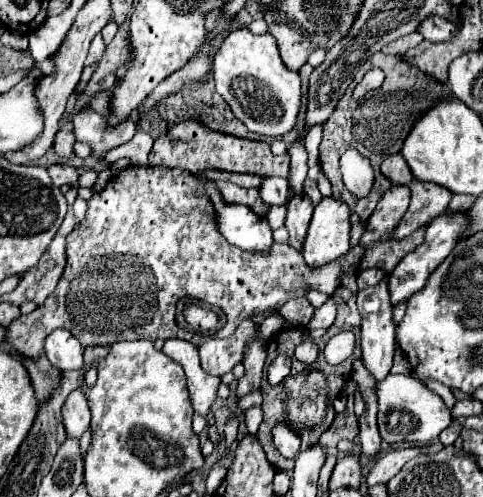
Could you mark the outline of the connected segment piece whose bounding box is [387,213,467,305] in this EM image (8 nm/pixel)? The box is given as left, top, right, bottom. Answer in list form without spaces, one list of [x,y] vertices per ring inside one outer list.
[[[461,213],[461,215],[439,215],[437,219],[433,219],[433,223],[429,223],[423,245],[417,247],[417,251],[413,251],[413,255],[407,255],[405,259],[401,259],[401,263],[387,277],[389,297],[391,297],[393,305],[409,301],[417,291],[421,291],[425,287],[429,275],[437,269],[437,265],[441,265],[445,261],[445,257],[457,245],[459,233],[465,229],[465,223],[467,223],[465,219],[467,219],[467,213]]]

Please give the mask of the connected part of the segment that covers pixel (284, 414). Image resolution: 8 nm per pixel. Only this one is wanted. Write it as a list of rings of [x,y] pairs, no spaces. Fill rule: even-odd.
[[[321,355],[319,363],[313,365],[313,369],[305,371],[305,373],[299,373],[299,375],[291,375],[289,379],[285,379],[283,383],[283,391],[279,387],[269,387],[267,379],[261,381],[261,393],[263,393],[263,411],[265,411],[265,417],[263,417],[263,423],[257,431],[257,439],[259,443],[263,445],[263,451],[269,459],[269,463],[281,471],[289,471],[293,467],[293,461],[289,459],[283,459],[275,447],[273,447],[273,437],[271,437],[271,427],[275,423],[289,423],[299,435],[301,435],[301,451],[305,451],[305,447],[309,447],[309,443],[317,443],[321,433],[329,429],[333,417],[335,417],[335,409],[333,409],[333,399],[337,397],[337,393],[343,389],[345,385],[345,379],[349,377],[349,363],[353,359],[347,359],[343,361],[341,365],[329,365],[325,361],[325,357]],[[325,375],[325,377],[323,377]],[[327,379],[327,381],[325,381]]]

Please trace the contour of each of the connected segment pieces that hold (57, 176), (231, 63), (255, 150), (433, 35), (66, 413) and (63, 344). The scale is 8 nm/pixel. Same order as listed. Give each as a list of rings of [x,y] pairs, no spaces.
[[[51,165],[49,167],[49,175],[51,175],[51,179],[53,179],[53,183],[57,187],[69,185],[69,187],[79,189],[79,173],[77,173],[75,167],[69,167],[69,165]]]
[[[245,27],[231,31],[213,57],[213,81],[217,93],[249,131],[265,137],[283,137],[295,127],[301,109],[301,77],[285,67],[273,35],[253,35]]]
[[[181,121],[173,129],[169,129],[165,135],[161,135],[151,153],[149,153],[151,165],[161,165],[169,169],[185,169],[189,173],[197,173],[203,169],[221,169],[221,171],[233,171],[229,167],[235,167],[233,173],[249,173],[257,177],[289,177],[290,157],[287,153],[273,155],[269,145],[263,141],[249,141],[239,139],[233,135],[223,135],[209,131],[199,121]]]
[[[429,15],[429,17],[425,17],[425,19],[419,23],[417,31],[419,31],[427,41],[441,41],[441,39],[451,39],[453,31],[457,31],[457,25],[445,21],[445,19],[439,17],[439,15]]]
[[[83,391],[69,393],[69,397],[63,403],[61,417],[63,417],[63,425],[67,429],[67,435],[75,435],[79,439],[85,433],[85,429],[89,427],[89,421],[91,421],[91,413],[89,413],[87,397]]]
[[[65,329],[53,331],[45,339],[45,355],[61,371],[71,371],[71,369],[81,369],[83,367],[83,347],[69,335]]]

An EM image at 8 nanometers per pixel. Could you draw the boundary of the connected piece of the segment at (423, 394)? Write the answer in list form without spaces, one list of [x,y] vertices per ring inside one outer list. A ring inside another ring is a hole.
[[[387,375],[385,381],[377,383],[379,395],[379,433],[387,443],[401,443],[401,441],[419,441],[427,443],[437,439],[443,429],[451,423],[451,411],[443,403],[439,395],[429,391],[421,381],[409,375]]]

